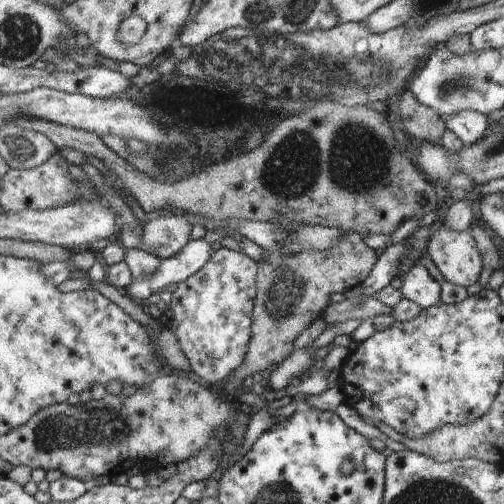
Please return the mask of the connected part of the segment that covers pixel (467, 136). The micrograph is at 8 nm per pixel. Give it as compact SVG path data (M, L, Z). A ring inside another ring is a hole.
M462 111L443 120L444 126L467 146L482 140L488 130L487 118L474 111Z

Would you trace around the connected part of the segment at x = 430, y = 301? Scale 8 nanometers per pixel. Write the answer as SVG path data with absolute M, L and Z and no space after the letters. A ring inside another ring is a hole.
M418 262L410 267L405 276L403 275L400 288L403 298L417 304L422 310L435 307L440 302L440 290L439 284Z

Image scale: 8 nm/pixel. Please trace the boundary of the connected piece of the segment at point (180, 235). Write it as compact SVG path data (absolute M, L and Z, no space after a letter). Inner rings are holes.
M167 214L167 216L156 217L148 221L143 226L143 234L141 235L141 243L137 248L142 249L146 253L150 253L161 260L180 254L187 246L192 228L192 220L187 214Z

